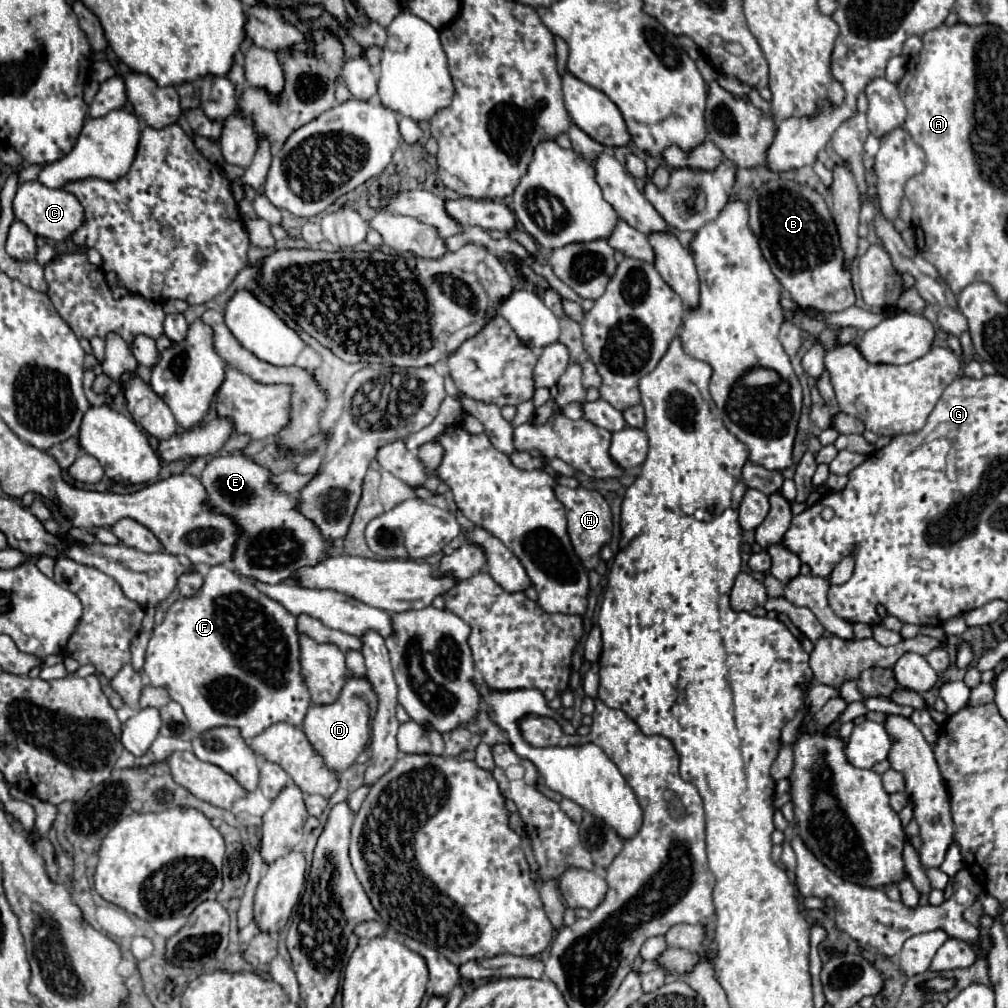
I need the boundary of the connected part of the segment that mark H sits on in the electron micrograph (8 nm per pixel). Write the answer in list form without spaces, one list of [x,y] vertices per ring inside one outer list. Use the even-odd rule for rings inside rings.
[[[562,485],[556,487],[556,497],[566,507],[568,533],[570,533],[576,555],[580,557],[586,569],[594,569],[600,561],[600,549],[612,539],[612,513],[606,499],[598,491],[588,491],[584,487],[570,489]]]

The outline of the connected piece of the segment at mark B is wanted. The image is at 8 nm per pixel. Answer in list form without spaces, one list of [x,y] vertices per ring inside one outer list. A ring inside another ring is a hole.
[[[788,179],[768,181],[750,199],[748,215],[762,255],[794,303],[816,311],[844,311],[854,305],[856,297],[850,273],[844,271],[844,253],[832,213],[814,189]]]

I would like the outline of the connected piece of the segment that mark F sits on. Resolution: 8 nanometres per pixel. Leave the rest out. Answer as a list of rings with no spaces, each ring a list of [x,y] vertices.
[[[214,565],[194,597],[182,597],[166,611],[164,621],[154,627],[148,643],[144,673],[152,687],[164,687],[182,705],[196,733],[214,727],[236,727],[242,739],[250,741],[278,721],[302,725],[310,707],[310,693],[300,675],[300,643],[294,615],[226,565]]]

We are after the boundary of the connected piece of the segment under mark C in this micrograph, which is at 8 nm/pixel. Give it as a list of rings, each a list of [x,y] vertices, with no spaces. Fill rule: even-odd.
[[[26,181],[18,187],[14,197],[14,215],[22,223],[26,223],[34,235],[40,235],[52,241],[64,241],[84,223],[84,209],[72,193],[64,189],[48,189],[38,181]]]

